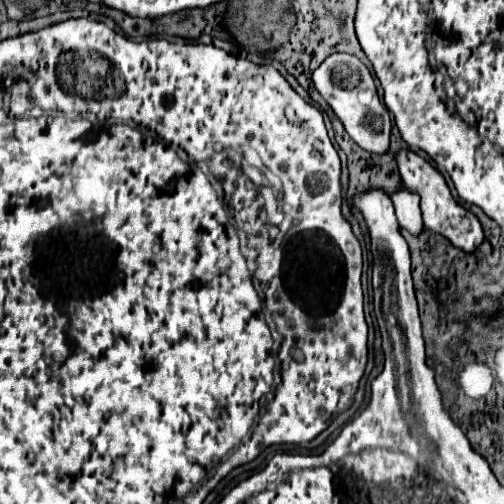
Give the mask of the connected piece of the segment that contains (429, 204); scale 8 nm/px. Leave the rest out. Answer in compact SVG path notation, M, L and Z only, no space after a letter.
M402 150L398 156L398 168L400 168L400 176L404 186L412 192L420 196L420 208L422 208L422 216L424 216L424 226L430 228L436 234L442 234L444 238L448 238L456 248L464 250L466 254L472 254L482 242L484 242L484 230L478 222L478 218L464 210L450 194L450 188L444 180L444 176L432 166L428 164L424 158L420 158L418 154L410 152L410 150Z

